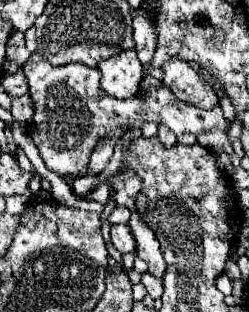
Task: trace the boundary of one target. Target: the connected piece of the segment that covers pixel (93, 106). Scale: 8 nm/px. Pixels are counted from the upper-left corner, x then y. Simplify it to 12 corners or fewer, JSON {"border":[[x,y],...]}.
{"border":[[24,64],[26,132],[46,168],[86,176],[108,130],[228,130],[152,76],[146,98],[102,90],[98,68]]}

